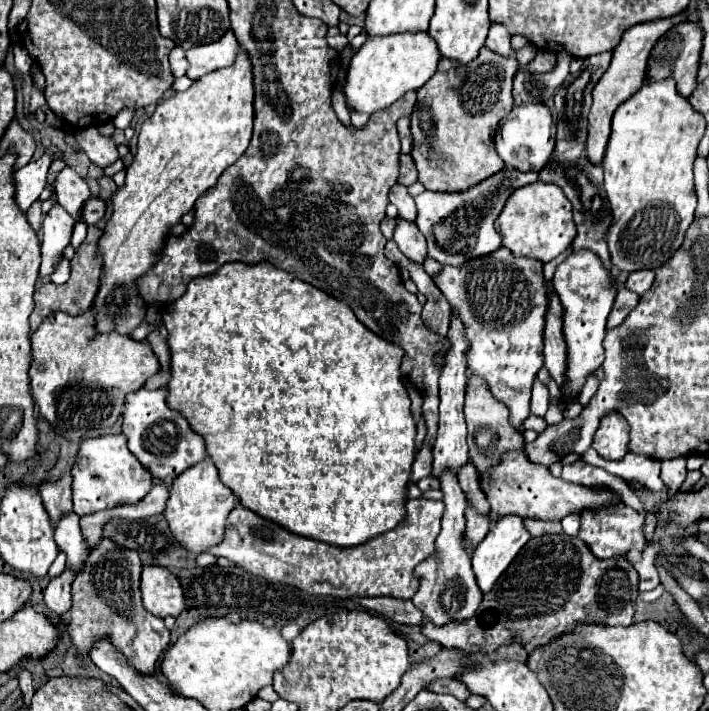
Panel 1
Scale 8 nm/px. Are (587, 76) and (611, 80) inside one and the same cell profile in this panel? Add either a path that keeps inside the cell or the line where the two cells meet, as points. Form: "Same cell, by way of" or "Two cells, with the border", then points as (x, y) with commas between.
Two cells, with the border (589, 157), (586, 151), (586, 143), (588, 138), (588, 117), (592, 106), (592, 93), (601, 76), (609, 69), (612, 52)

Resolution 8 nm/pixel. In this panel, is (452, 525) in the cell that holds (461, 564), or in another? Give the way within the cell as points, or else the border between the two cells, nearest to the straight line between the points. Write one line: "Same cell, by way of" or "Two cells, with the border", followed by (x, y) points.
Same cell, by way of (452, 545)

